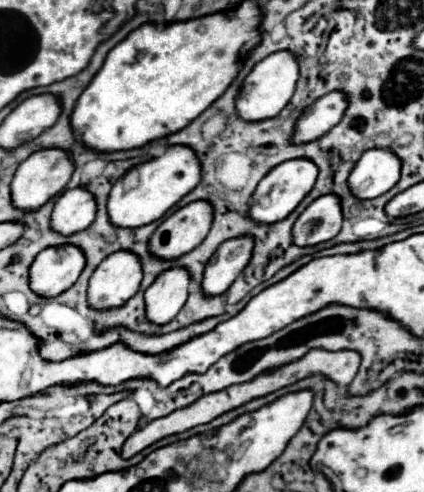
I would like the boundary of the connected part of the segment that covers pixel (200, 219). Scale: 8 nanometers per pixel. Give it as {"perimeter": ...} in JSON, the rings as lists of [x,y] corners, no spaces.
{"perimeter":[[[204,200],[176,210],[150,236],[150,254],[160,260],[176,260],[194,250],[206,238],[212,216],[212,206]]]}

